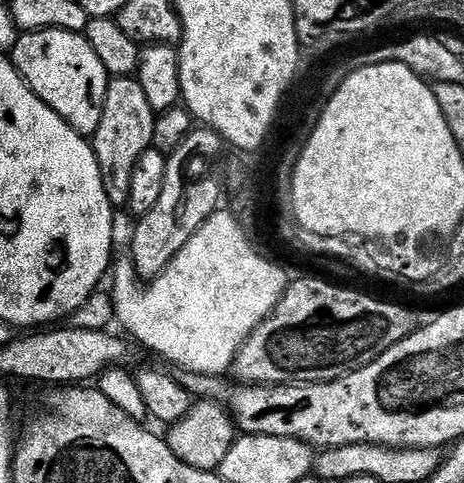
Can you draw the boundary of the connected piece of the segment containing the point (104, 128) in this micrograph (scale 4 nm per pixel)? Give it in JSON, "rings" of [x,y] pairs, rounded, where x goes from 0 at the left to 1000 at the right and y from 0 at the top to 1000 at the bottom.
{"rings":[[[259,155],[233,170],[226,226],[218,234],[218,259],[209,259],[200,282],[200,302],[218,350],[218,375],[241,431],[272,431],[280,422],[295,333],[313,315],[328,311],[334,294],[336,236],[321,217],[321,201],[313,184],[304,184],[297,161]]]}

